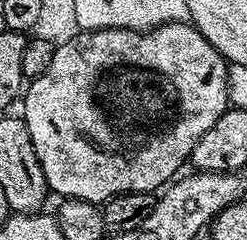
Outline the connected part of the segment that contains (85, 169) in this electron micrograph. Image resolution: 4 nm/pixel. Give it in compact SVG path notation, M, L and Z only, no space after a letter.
M170 21L167 25L158 25L154 29L92 29L80 31L68 43L57 46L52 55L52 64L44 75L33 78L25 86L21 98L20 115L28 123L28 135L32 135L32 147L36 147L36 159L40 159L40 167L44 167L44 179L47 190L51 194L59 193L59 198L72 201L93 201L105 203L116 195L125 193L154 193L179 176L178 168L190 160L190 153L200 143L200 135L224 115L230 103L230 65L208 39L192 23L186 21Z

